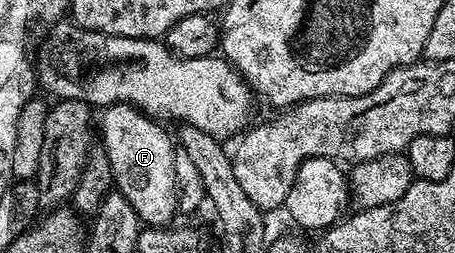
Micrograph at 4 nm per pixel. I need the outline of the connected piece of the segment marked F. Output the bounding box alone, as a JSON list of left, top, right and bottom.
[98,105,178,226]

